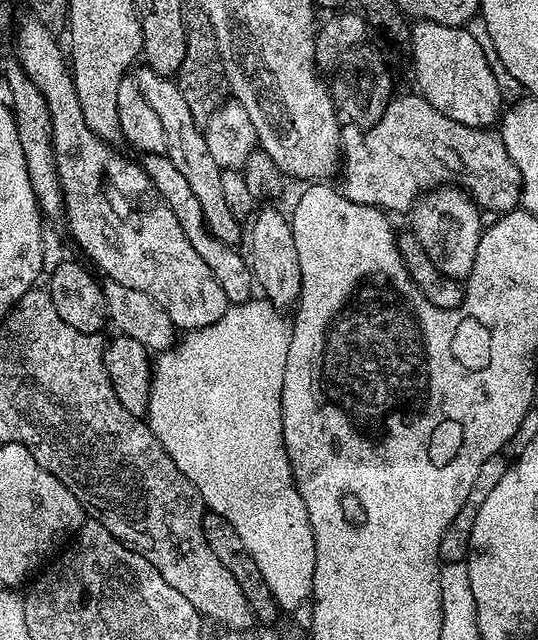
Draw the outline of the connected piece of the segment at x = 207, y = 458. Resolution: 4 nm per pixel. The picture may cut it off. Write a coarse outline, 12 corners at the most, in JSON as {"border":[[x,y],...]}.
{"border":[[264,297],[153,363],[147,422],[282,612],[315,537]]}

